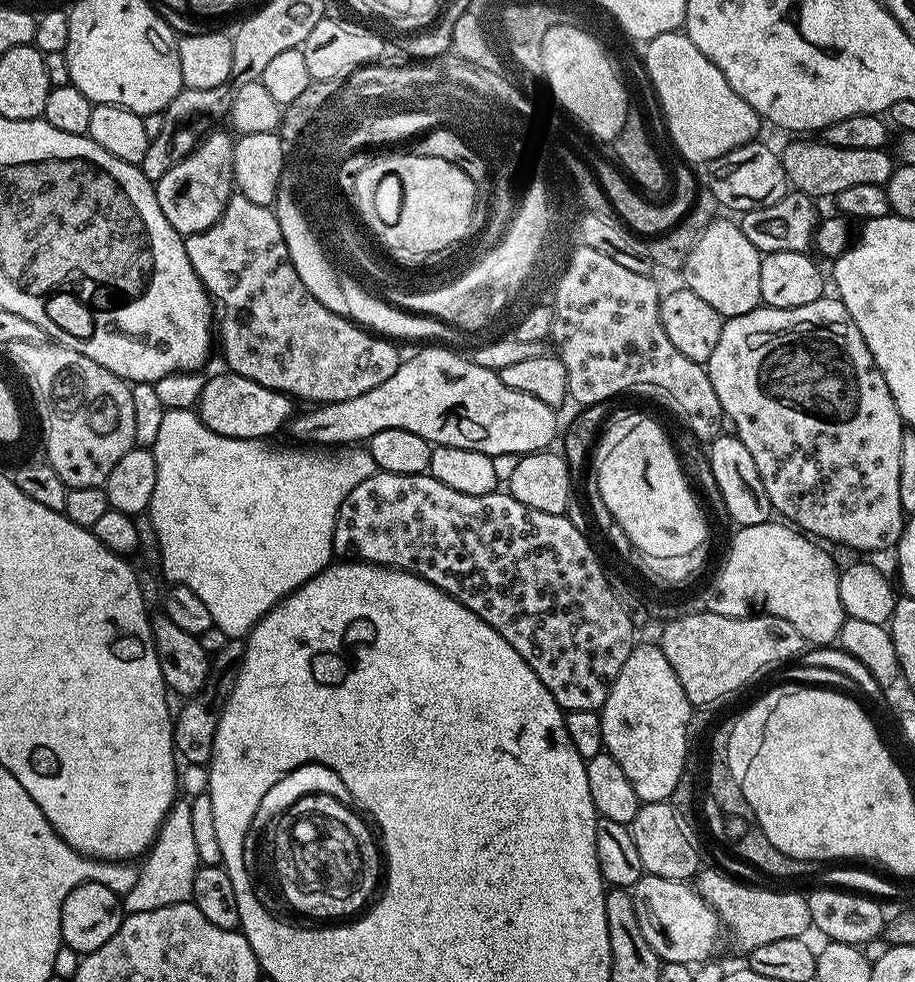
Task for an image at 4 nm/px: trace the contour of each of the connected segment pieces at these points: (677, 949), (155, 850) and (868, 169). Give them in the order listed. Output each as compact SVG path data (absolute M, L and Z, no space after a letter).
M645 874L639 882L632 885L630 891L634 914L638 914L638 926L642 929L642 935L645 936L646 942L650 942L650 950L654 950L654 954L658 954L664 964L697 966L696 964L710 959L719 950L720 932L722 936L720 915L704 901L691 883Z
M177 798L164 819L156 840L146 853L144 865L139 865L136 881L129 892L123 893L125 913L142 914L146 910L162 910L162 906L186 904L194 890L194 874L202 866L194 843L194 829L190 818L191 799Z
M796 138L793 144L782 148L784 173L788 175L789 185L797 192L805 192L807 196L819 198L828 196L834 198L842 190L850 190L850 186L862 186L865 182L887 185L888 179L894 171L894 156L891 151L879 148L878 150L842 150L838 146L825 144L820 138Z

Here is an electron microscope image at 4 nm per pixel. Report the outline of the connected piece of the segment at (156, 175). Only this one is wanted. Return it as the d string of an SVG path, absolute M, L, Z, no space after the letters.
M227 85L212 87L210 90L194 90L182 88L164 109L165 125L157 138L149 143L147 157L143 159L140 167L148 180L157 181L166 174L171 167L176 166L182 158L186 157L199 144L200 137L207 133L216 120L231 109L232 97Z

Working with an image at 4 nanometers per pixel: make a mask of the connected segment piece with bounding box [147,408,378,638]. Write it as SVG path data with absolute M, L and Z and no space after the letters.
M170 409L165 411L162 418L162 426L158 430L158 438L152 443L152 453L154 454L154 462L158 466L158 482L154 482L154 494L152 495L152 501L148 507L147 515L150 517L152 523L152 530L155 532L155 547L160 547L160 568L164 571L164 576L173 585L181 584L186 586L190 590L194 590L194 594L198 594L198 598L202 598L202 602L206 602L206 610L210 610L212 615L212 623L217 628L226 630L226 634L229 638L244 638L251 632L255 624L266 615L267 612L272 609L280 601L285 600L287 596L294 590L298 590L306 582L310 582L310 578L314 578L321 570L328 567L333 563L334 553L332 550L332 539L334 538L334 530L336 529L336 519L338 518L338 510L342 506L342 502L346 502L346 494L350 494L350 490L354 490L354 486L358 486L358 482L362 482L366 478L370 478L376 473L377 466L374 462L374 458L363 447L356 446L351 450L344 450L341 456L323 456L323 451L320 450L302 450L306 452L299 452L296 448L271 448L271 443L265 442L263 439L258 440L239 440L238 438L226 438L222 434L214 434L214 430L210 430L200 421L199 415L193 409Z

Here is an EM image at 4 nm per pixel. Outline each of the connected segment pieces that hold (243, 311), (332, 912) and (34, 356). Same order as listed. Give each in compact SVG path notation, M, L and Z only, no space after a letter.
M233 191L232 197L226 202L226 210L222 210L218 222L214 222L214 226L210 226L210 230L185 236L184 245L186 246L186 258L190 258L190 266L194 266L194 274L198 274L202 286L212 297L214 328L218 333L218 352L224 355L224 360L228 363L225 364L227 371L238 374L242 378L250 378L250 382L258 382L258 386L266 386L275 392L284 392L297 401L312 400L308 402L318 405L342 402L346 398L358 398L358 394L366 394L366 390L374 390L374 386L382 386L382 382L386 382L386 378L390 378L390 374L394 374L394 370L398 370L398 366L402 362L402 355L400 356L399 350L392 345L395 343L391 339L381 338L379 335L365 330L361 325L349 320L347 316L339 316L337 312L330 310L322 302L318 302L318 298L314 298L314 294L310 294L306 282L302 282L302 278L298 278L298 270L292 264L286 246L286 238L282 234L282 226L278 222L275 211L269 205L250 202L250 198L246 198L238 191Z
M315 795L302 797L280 816L275 825L276 837L272 840L272 864L276 867L280 892L294 911L301 912L304 916L348 918L359 913L373 899L377 891L376 879L379 876L381 879L382 876L382 856L378 851L373 829L368 829L352 810L349 805L336 801L334 797Z
M10 342L6 352L32 391L36 412L40 415L40 428L44 431L44 452L48 455L45 456L46 462L69 488L98 488L104 485L118 458L122 458L122 454L136 444L131 387L110 370L98 366L98 362L86 358L86 354L78 354L78 350L70 350L55 342Z

